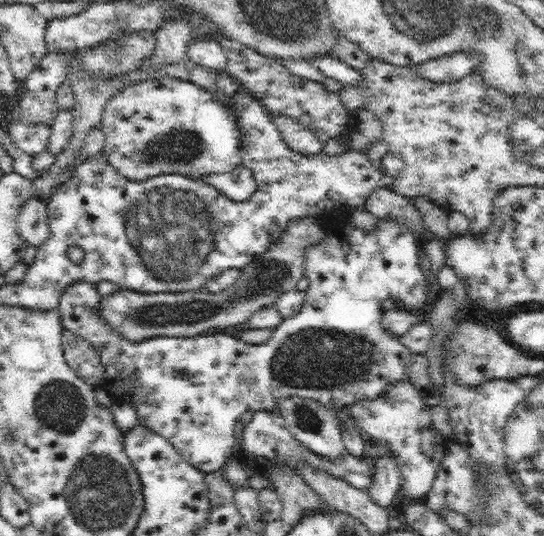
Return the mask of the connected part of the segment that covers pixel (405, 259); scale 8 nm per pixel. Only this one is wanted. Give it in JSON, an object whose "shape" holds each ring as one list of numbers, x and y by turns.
{"shape":[[378,220,377,231,367,231,350,224,344,227,343,235,339,235,338,237,342,240,341,249,329,249,329,247,319,243,307,247,305,269,303,271,304,275,307,276,307,280,309,280,309,287,305,291,303,307,299,313,284,319,273,330,271,337,259,345,251,345,225,333,211,333,195,337,155,336,141,340,140,342,131,342,131,340,121,337,119,332,111,328,111,324,107,320,99,316,99,312,97,311,99,311,99,301,101,301,102,295,97,291,96,284,92,284,91,282,71,282,60,295,60,302,56,310,59,312,62,321,61,325,64,329,79,337,83,337,83,339,86,339,91,344,91,347,97,350,104,367,103,379,99,387,108,392,115,402,125,402,133,405,135,412,137,412,137,418,139,418,139,425,145,426,147,430,151,430,151,432,157,433,161,437,165,437,187,464,193,465,193,467,196,467,199,471,203,471,205,474,214,472,220,470,221,466,225,465,227,459,232,458,233,455,238,453,234,427,238,419,241,419,242,414,249,409,253,409,254,412,259,410,276,410,279,400,287,399,291,396,299,396,303,399,318,401,321,405,327,407,327,409,335,412,337,409,350,408,359,399,374,399,375,397,379,397,379,395,387,391,389,385,397,385,403,379,408,379,407,369,411,365,411,357,413,357,414,353,398,341,398,336,387,332,381,326,384,312,381,309,383,307,381,303,383,303,385,298,391,297,395,299,395,302,398,303,398,307,401,307,401,309,422,312,422,309,425,308,425,275,418,261,419,242,415,240,416,234,407,229,403,224,399,224,399,222]]}

